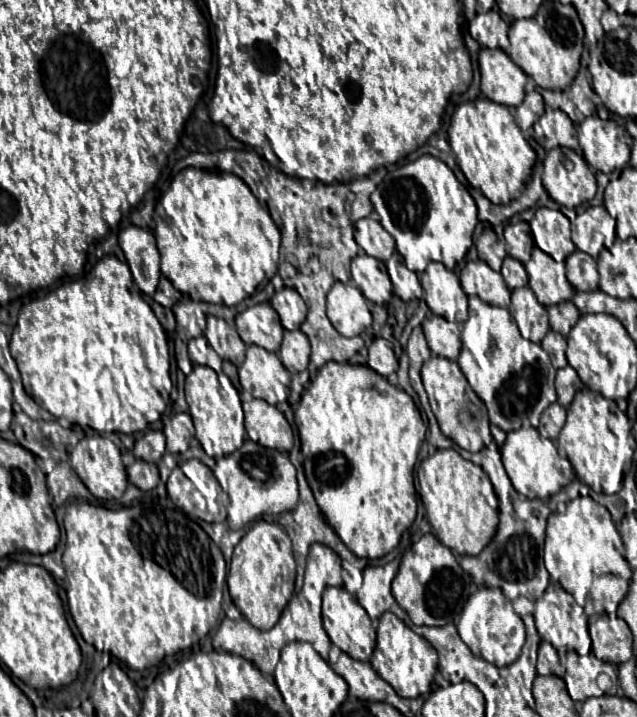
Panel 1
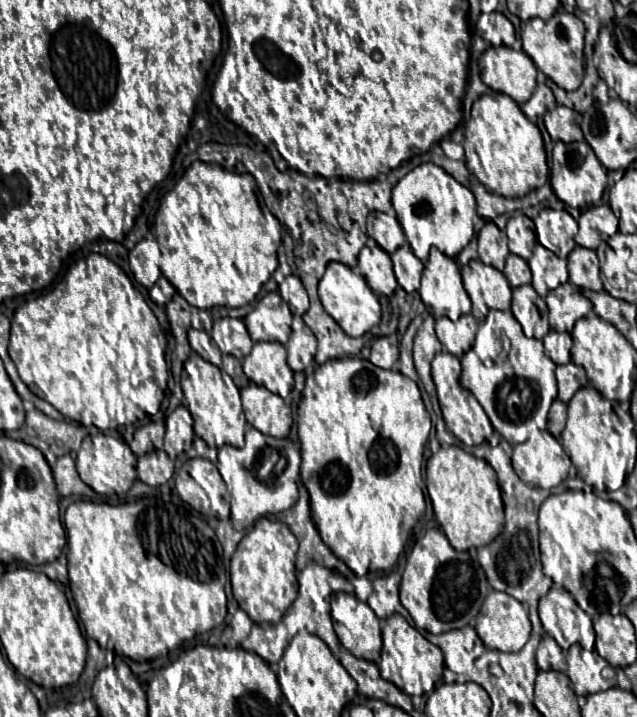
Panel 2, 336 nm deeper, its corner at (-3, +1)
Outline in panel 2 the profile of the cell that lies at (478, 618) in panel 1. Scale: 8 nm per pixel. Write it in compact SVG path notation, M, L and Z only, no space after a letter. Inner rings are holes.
M492 591L476 619L476 633L486 647L496 651L520 651L532 625L522 603L508 593Z

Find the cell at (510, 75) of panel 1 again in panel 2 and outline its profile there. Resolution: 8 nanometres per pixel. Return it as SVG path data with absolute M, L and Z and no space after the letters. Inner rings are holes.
M488 47L480 57L482 81L516 103L524 103L536 89L536 65L524 53L512 47Z

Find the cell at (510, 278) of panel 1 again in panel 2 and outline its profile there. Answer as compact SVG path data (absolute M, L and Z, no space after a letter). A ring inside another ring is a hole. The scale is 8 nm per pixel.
M508 255L504 275L506 275L506 279L510 281L512 287L526 285L526 283L532 281L532 273L530 273L528 263L522 257L518 257L518 255Z

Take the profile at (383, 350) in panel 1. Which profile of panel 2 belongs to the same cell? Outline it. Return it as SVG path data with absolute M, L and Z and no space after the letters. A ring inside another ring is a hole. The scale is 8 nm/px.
M378 337L372 343L370 361L382 369L394 369L398 365L398 347L394 343L390 343L388 337Z

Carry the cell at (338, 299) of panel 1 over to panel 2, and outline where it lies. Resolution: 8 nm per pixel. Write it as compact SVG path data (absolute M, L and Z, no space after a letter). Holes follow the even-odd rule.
M330 261L326 267L326 273L320 279L318 293L322 295L322 305L326 313L344 329L346 335L350 337L362 337L368 333L374 325L380 323L382 317L382 307L374 291L366 285L366 279L362 275L356 275L348 265ZM322 289L322 291L320 291Z

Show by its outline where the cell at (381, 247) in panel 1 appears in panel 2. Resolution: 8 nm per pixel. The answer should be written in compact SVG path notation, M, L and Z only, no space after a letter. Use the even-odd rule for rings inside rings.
M380 211L368 215L368 237L372 237L388 253L398 249L406 241L398 219Z

